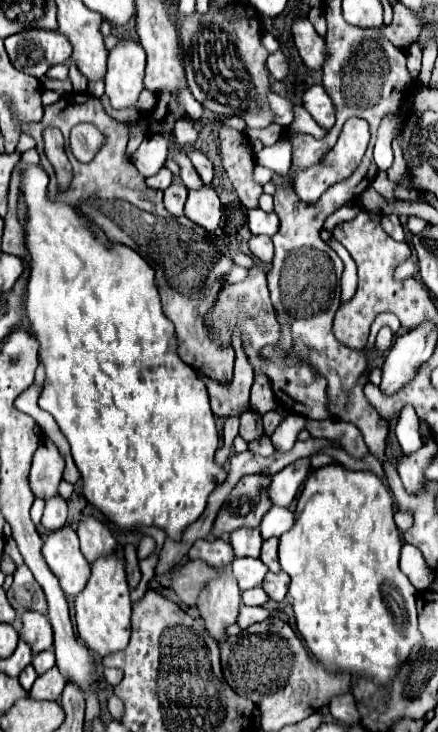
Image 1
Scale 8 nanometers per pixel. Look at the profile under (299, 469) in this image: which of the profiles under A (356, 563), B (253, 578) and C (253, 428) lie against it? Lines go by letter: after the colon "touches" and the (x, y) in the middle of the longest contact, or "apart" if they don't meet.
A: touches (305, 478)
B: apart
C: apart

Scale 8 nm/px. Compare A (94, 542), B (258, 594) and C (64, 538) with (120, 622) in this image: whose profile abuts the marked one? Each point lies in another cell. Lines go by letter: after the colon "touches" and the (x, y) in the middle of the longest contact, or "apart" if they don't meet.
A: touches (104, 555)
B: apart
C: touches (87, 580)

